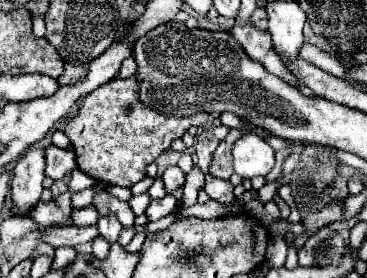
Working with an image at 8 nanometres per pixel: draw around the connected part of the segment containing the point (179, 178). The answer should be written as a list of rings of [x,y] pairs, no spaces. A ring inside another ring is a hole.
[[[169,166],[163,172],[163,182],[165,182],[167,194],[171,194],[171,192],[175,192],[177,188],[181,188],[185,184],[185,172],[179,166]]]

